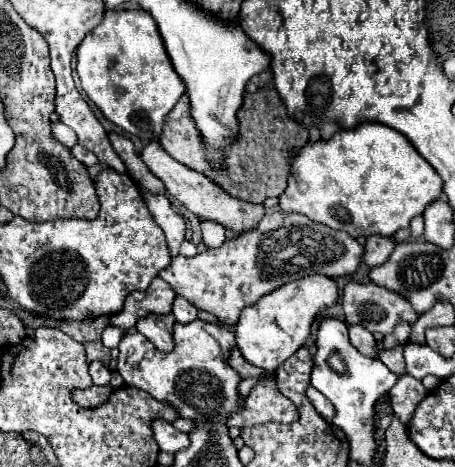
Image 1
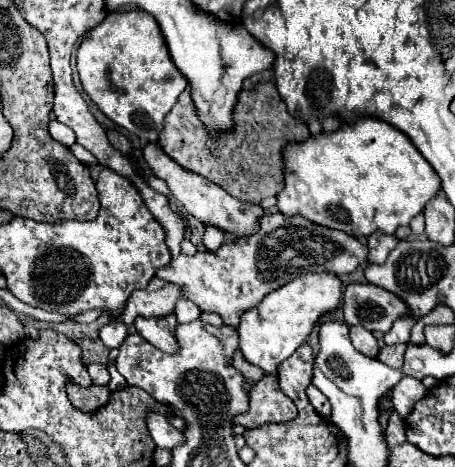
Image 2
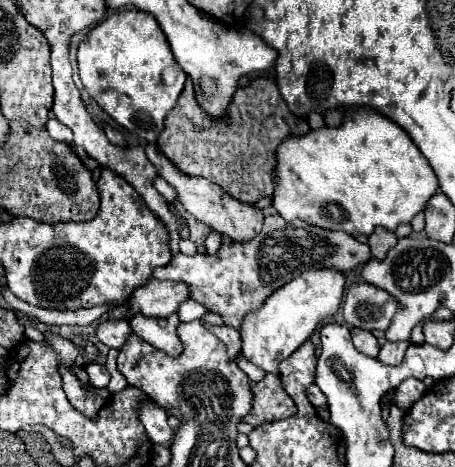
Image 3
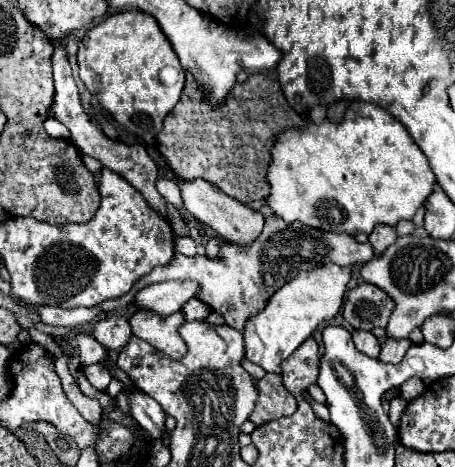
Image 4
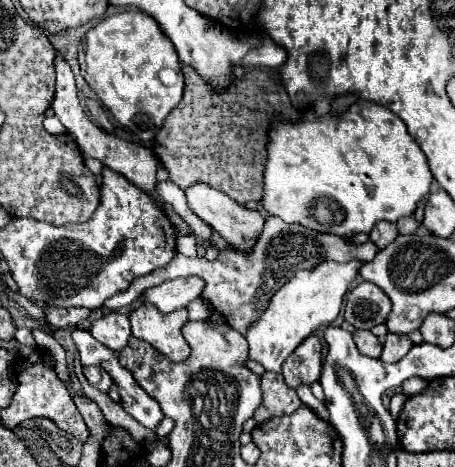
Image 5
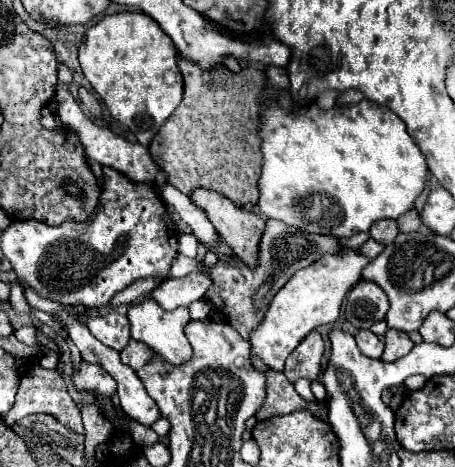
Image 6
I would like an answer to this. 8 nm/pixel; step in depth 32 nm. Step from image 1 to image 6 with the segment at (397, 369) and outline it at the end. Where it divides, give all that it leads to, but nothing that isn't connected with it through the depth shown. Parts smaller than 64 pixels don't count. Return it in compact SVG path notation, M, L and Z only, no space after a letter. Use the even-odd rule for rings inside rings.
M390 330L386 332L386 348L384 348L384 354L382 354L382 360L384 362L396 362L398 358L406 356L410 350L412 350L414 342L408 338L406 332L396 332L396 330Z

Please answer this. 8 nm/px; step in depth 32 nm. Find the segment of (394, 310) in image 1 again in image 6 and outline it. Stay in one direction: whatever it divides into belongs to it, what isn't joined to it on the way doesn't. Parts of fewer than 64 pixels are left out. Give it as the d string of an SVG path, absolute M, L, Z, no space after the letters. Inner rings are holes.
M360 280L346 296L346 310L344 316L356 328L372 328L374 322L386 318L390 308L388 296L382 292L380 286L368 280Z

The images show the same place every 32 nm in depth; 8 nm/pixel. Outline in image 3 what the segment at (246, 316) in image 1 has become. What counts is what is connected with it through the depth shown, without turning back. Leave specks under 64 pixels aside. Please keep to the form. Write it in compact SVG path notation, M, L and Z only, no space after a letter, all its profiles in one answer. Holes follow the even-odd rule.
M308 270L272 292L258 310L248 312L242 320L240 334L244 358L264 372L278 374L278 364L302 346L324 318L336 314L342 302L344 282L346 276L336 270Z

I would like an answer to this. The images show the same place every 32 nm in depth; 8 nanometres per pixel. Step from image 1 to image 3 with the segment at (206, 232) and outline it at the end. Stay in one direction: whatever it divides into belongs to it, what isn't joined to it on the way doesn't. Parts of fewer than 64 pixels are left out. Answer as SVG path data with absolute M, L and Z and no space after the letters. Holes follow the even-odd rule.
M212 230L212 232L206 236L206 242L204 242L206 252L208 252L208 254L216 254L218 248L220 248L220 244L222 244L222 234L216 232L216 230Z

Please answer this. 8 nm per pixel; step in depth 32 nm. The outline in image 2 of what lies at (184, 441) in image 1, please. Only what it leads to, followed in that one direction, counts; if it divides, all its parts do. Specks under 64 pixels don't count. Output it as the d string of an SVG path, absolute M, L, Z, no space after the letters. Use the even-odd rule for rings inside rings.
M156 414L156 416L150 416L148 418L148 428L152 432L152 438L156 442L158 448L164 448L164 450L174 450L178 446L184 444L184 436L180 430L172 428L168 418Z

